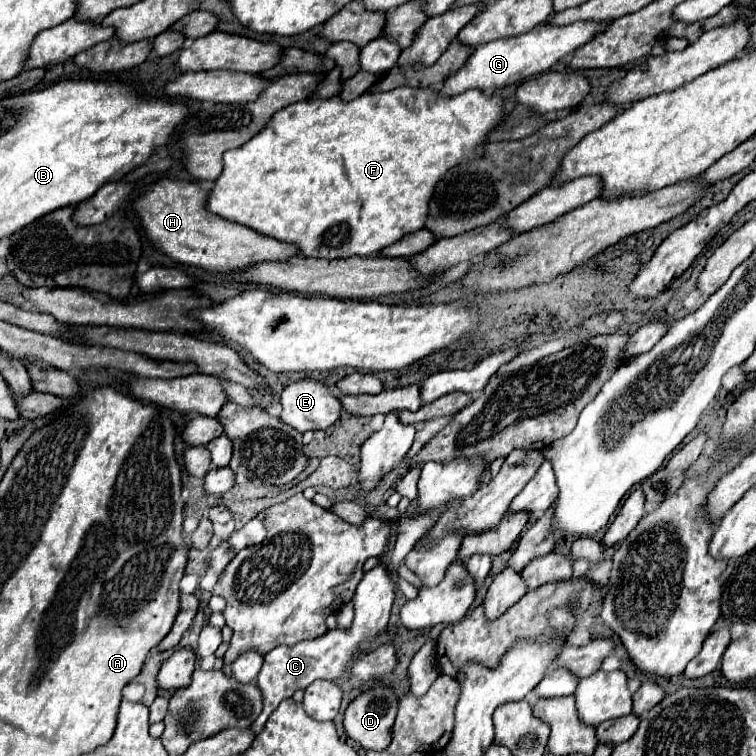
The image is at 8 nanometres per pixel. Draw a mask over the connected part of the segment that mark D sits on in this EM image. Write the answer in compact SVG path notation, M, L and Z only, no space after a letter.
M377 684L361 692L345 710L345 732L365 750L385 750L391 742L391 728L397 716L397 696L389 686Z

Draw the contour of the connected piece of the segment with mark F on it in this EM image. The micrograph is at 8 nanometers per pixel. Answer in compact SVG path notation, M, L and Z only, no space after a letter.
M395 88L391 92L377 92L377 94L363 94L351 102L343 102L339 96L327 98L327 100L303 100L303 102L295 102L283 110L279 110L277 114L271 116L271 120L265 124L265 128L255 134L249 142L245 142L239 148L227 150L223 154L223 172L221 176L215 180L215 186L209 194L207 200L207 210L229 220L235 224L243 224L263 236L275 238L279 242L287 242L287 244L295 244L297 252L301 256L311 256L311 258L327 258L327 260L335 260L335 258L351 258L351 256L371 256L377 254L379 250L383 250L385 246L391 246L393 242L401 240L405 234L417 232L423 228L425 224L425 216L427 216L427 204L429 198L433 194L435 184L439 182L439 178L455 164L471 160L477 152L475 148L479 144L483 144L485 136L501 122L503 118L503 108L501 108L501 100L497 96L485 96L479 90L467 90L459 96L453 98L439 98L435 96L435 92L431 90L417 90L417 88Z

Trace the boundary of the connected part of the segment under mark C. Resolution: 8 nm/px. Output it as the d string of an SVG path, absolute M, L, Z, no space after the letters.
M379 564L373 570L365 572L363 580L357 586L357 592L353 596L355 620L353 620L351 628L347 628L347 630L335 628L335 630L329 630L327 634L323 634L321 638L305 640L295 646L277 646L269 654L265 654L263 668L257 676L257 686L263 696L263 712L251 724L251 732L259 734L267 722L267 716L279 706L281 700L291 698L295 690L305 690L311 682L315 682L319 678L337 680L345 672L353 654L357 654L365 642L371 642L375 636L385 632L387 622L389 622L389 612L393 606L393 598L395 598L395 582L389 578L385 564Z

